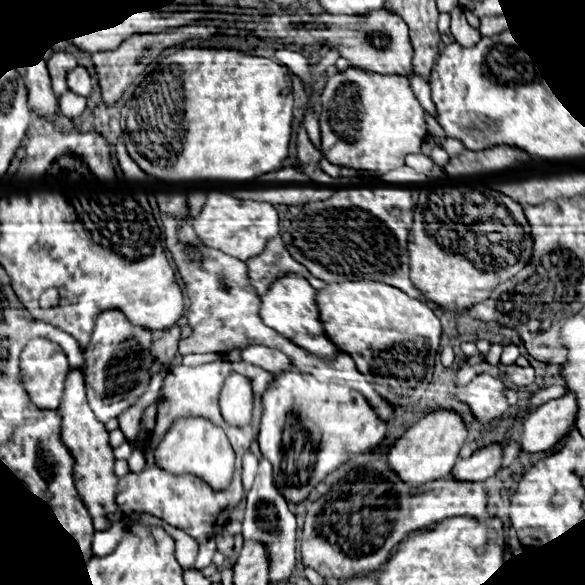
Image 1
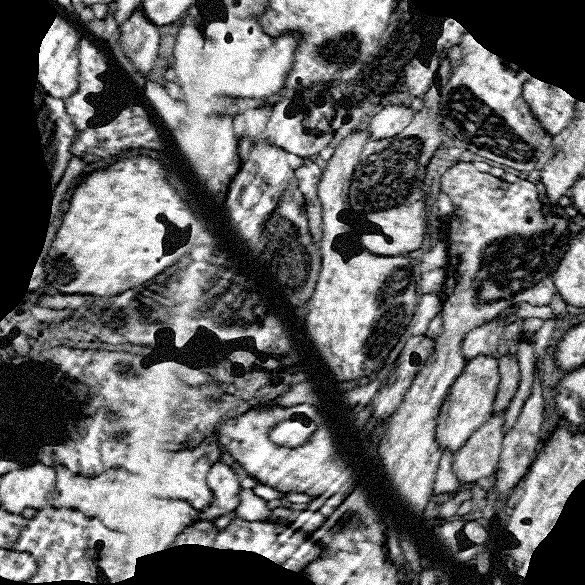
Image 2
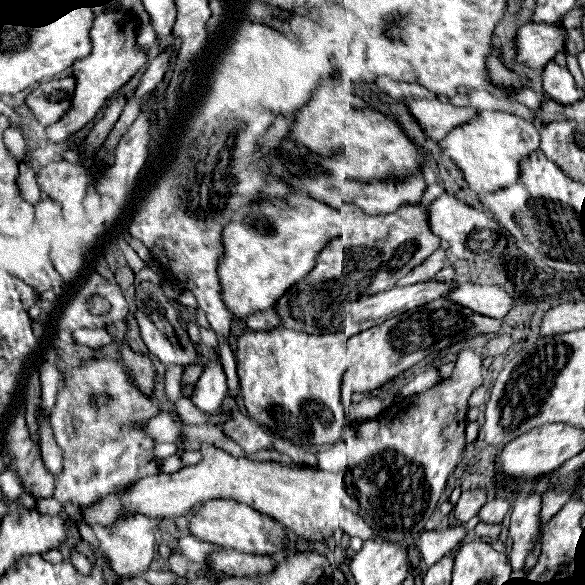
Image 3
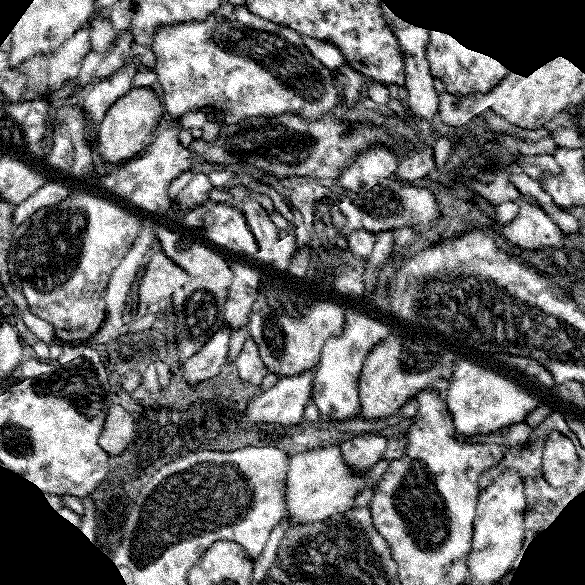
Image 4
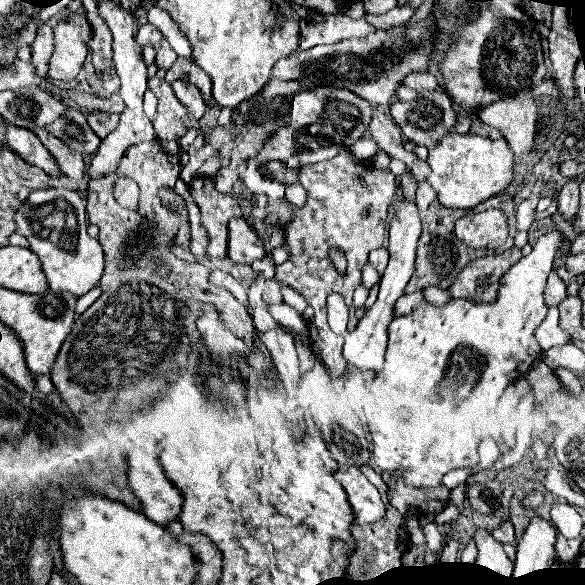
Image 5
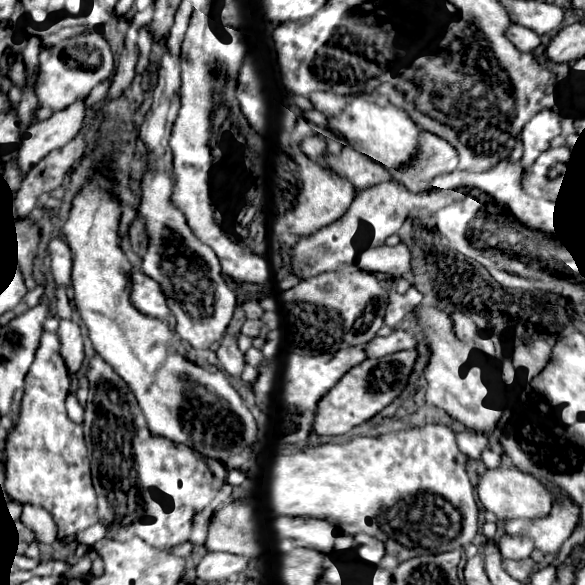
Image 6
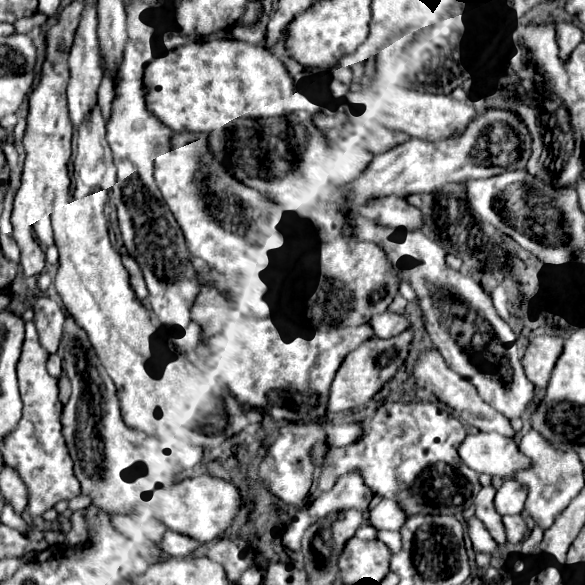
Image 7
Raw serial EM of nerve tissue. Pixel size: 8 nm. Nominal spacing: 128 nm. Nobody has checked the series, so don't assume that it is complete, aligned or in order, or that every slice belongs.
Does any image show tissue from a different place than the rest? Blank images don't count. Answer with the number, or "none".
5

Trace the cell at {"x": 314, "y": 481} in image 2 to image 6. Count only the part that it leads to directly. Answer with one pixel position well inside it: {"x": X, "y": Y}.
{"x": 148, "y": 296}

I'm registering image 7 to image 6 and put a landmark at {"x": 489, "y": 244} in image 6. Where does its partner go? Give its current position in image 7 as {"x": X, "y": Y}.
{"x": 529, "y": 224}

